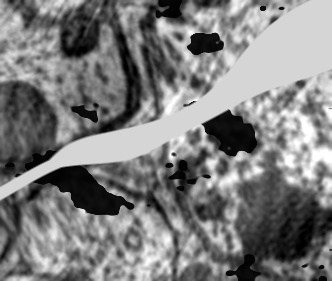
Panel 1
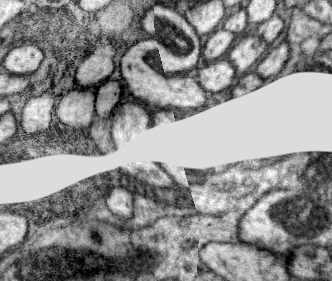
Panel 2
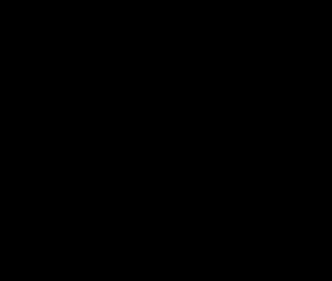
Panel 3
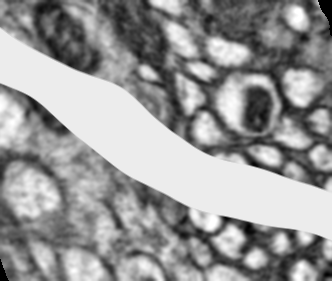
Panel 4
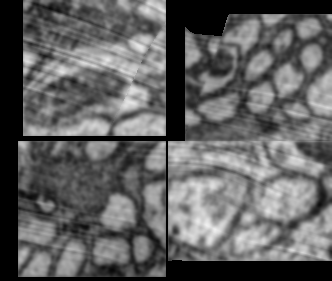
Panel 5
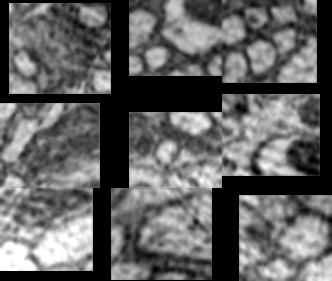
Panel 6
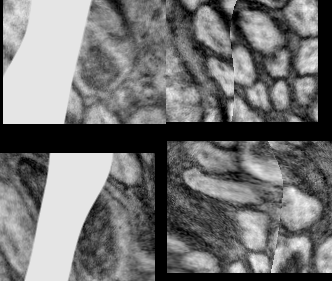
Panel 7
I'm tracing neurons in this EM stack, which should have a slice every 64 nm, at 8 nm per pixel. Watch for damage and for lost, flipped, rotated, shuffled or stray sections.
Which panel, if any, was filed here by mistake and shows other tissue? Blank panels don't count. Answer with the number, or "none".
1

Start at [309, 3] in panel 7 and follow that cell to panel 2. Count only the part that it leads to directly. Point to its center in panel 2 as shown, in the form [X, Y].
[206, 16]

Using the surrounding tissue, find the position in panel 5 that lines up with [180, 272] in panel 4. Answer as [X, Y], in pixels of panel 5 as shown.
[307, 140]

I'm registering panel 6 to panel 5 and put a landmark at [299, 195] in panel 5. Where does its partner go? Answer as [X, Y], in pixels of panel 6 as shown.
[306, 237]

